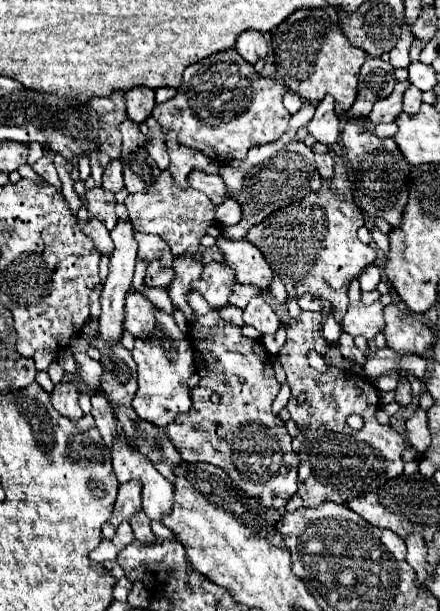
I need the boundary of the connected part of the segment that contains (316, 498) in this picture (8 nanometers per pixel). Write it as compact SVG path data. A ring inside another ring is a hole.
M302 311L298 319L288 319L286 325L288 341L278 351L278 361L282 363L292 389L286 409L298 427L306 429L298 465L298 495L302 497L304 507L314 507L324 501L348 503L364 493L376 491L380 485L392 479L394 471L398 471L396 475L402 475L402 451L408 447L408 441L390 425L380 425L376 421L378 389L374 383L364 375L346 373L336 367L330 367L328 373L318 373L308 365L306 355L310 349L324 353L328 347L328 341L322 337L320 313ZM300 393L306 395L302 403L296 399ZM350 415L360 415L364 419L364 427L358 431L352 429L346 423Z

